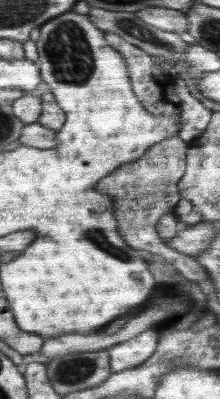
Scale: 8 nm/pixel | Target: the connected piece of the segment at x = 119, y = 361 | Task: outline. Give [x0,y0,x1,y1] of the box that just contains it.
[107,328,160,374]

